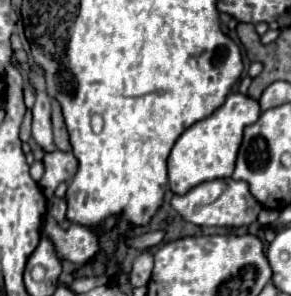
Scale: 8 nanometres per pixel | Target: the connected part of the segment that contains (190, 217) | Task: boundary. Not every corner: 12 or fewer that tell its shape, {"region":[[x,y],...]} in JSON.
{"region":[[209,180],[171,206],[197,226],[249,226],[247,182]]}

